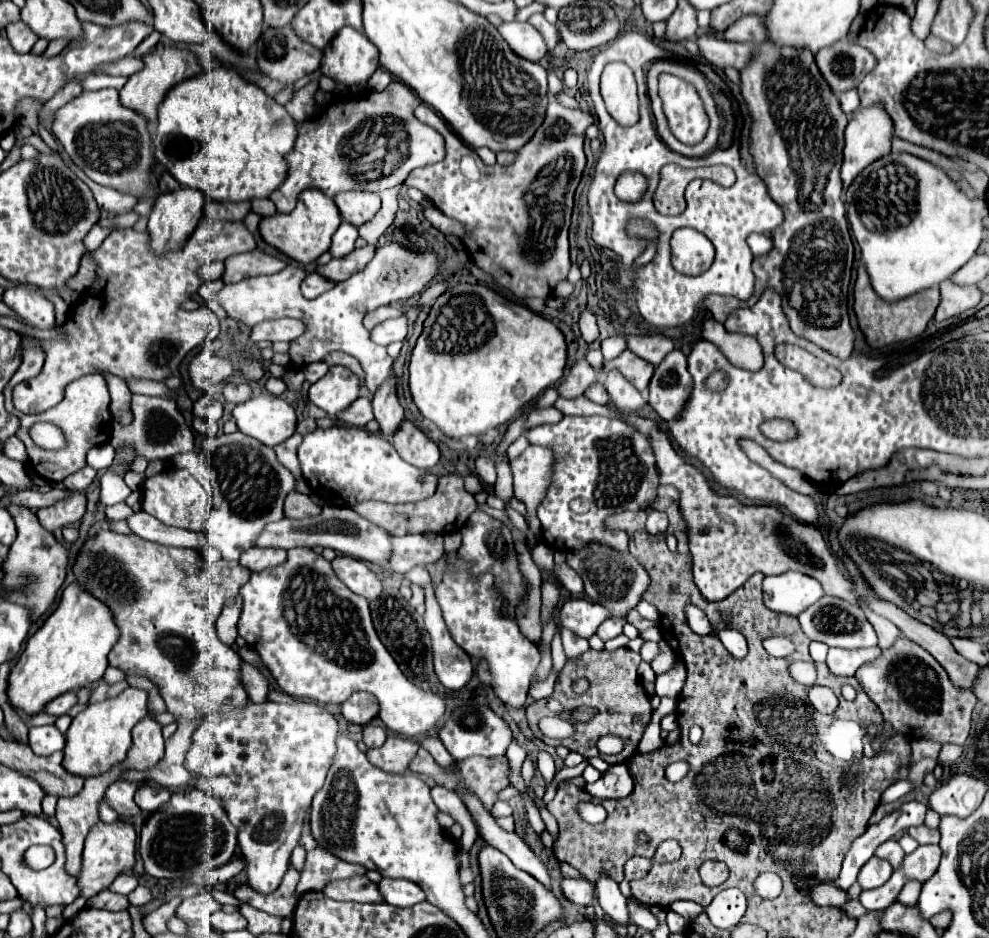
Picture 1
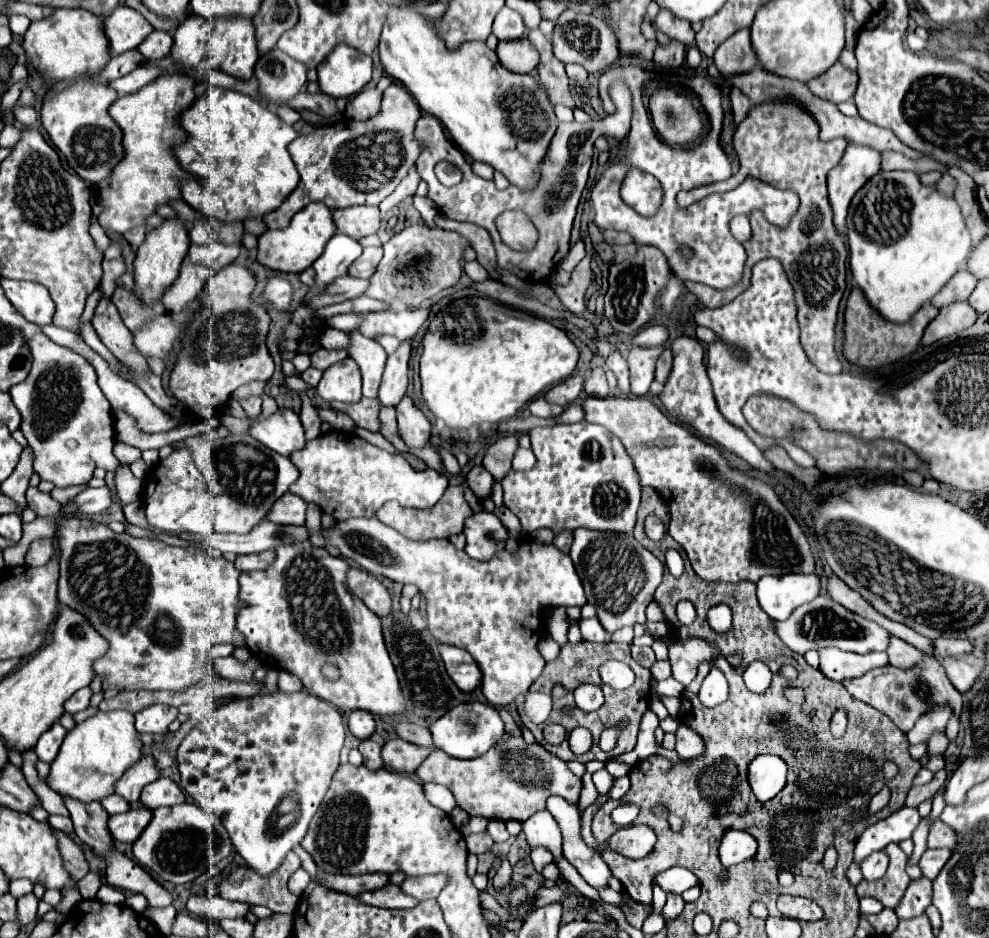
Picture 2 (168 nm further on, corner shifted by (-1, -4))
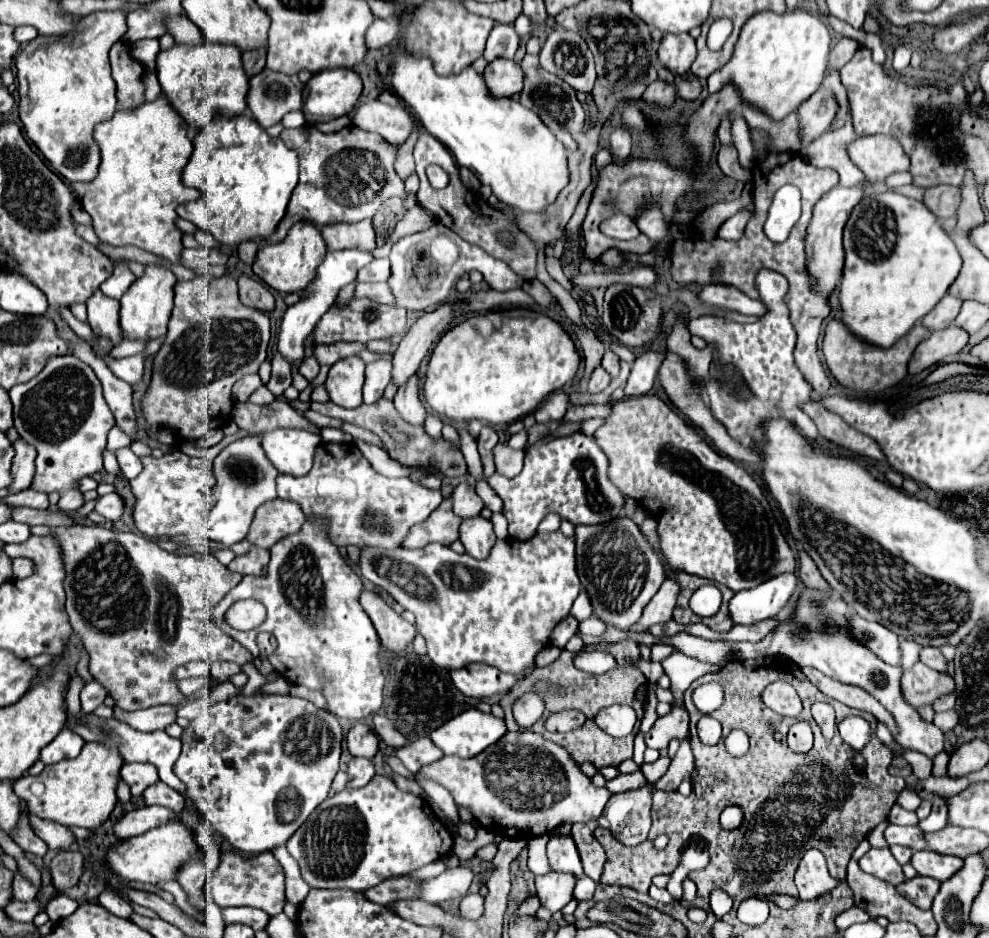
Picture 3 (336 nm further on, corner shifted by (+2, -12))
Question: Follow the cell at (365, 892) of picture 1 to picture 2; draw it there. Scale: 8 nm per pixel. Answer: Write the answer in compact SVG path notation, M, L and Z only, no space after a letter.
M389 884L387 888L379 888L373 892L363 892L359 898L365 904L379 908L413 908L419 904L417 900L413 900L413 896L405 896L405 892L401 892L401 888L395 884Z

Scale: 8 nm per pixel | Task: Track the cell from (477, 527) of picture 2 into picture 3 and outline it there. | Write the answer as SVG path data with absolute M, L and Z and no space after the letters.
M482 516L466 518L460 526L460 542L464 544L466 554L474 556L476 560L488 558L494 542L496 542L492 522Z

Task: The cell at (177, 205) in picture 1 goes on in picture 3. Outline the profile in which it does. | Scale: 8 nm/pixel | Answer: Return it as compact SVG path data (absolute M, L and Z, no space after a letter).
M146 264L144 274L134 280L134 284L126 290L126 294L120 298L120 324L124 338L136 338L136 340L152 340L166 334L166 326L172 312L172 288L176 284L176 276L166 268L158 264Z

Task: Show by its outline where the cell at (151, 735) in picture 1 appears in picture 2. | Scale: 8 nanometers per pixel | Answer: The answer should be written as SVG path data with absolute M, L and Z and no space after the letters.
M153 704L135 714L135 728L139 734L163 734L175 718L177 710L173 706Z

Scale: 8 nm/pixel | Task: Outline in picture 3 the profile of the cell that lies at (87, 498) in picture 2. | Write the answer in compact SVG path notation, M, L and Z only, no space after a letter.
M106 494L106 496L100 496L100 498L96 500L94 510L96 510L100 516L104 516L106 520L114 522L114 520L118 520L118 518L122 516L122 512L124 512L124 502L122 502L122 498L120 498L118 494Z

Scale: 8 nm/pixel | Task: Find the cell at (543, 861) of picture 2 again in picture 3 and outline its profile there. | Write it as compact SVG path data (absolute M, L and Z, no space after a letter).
M550 872L546 876L536 876L534 884L540 904L552 914L556 914L572 900L576 880L574 876L562 876L562 872Z

